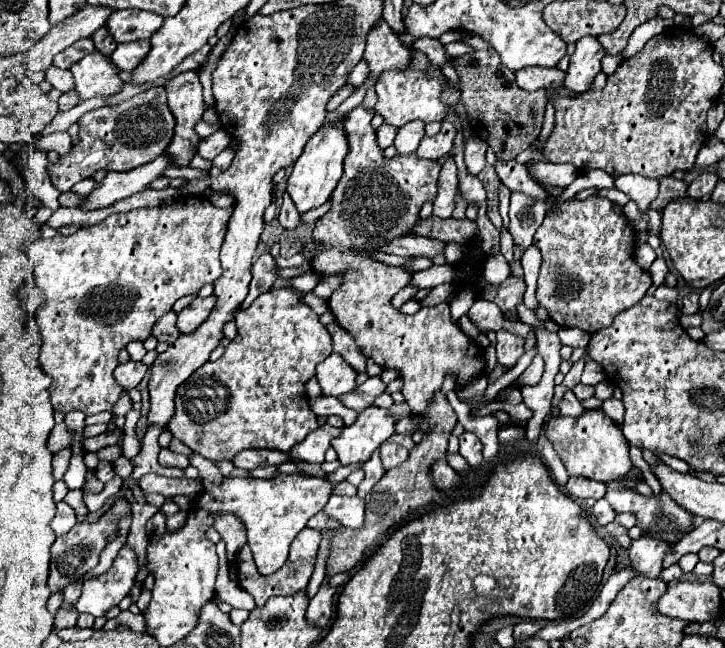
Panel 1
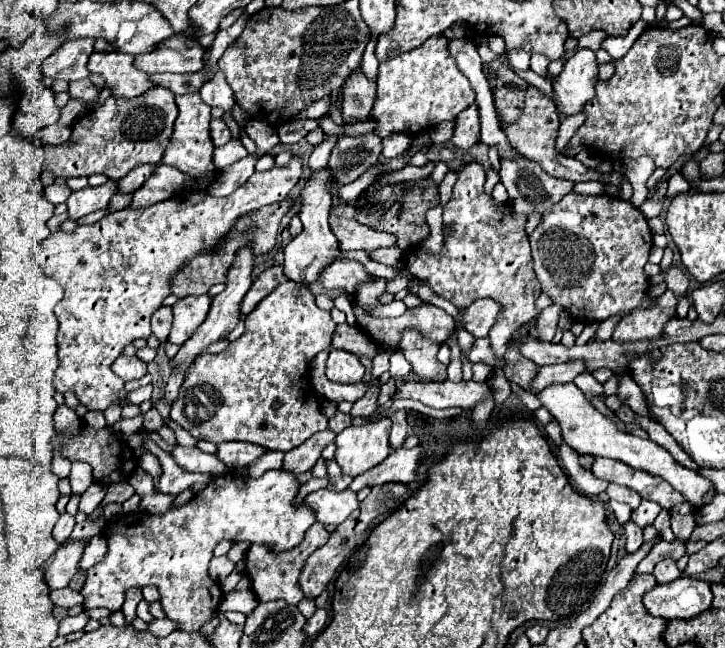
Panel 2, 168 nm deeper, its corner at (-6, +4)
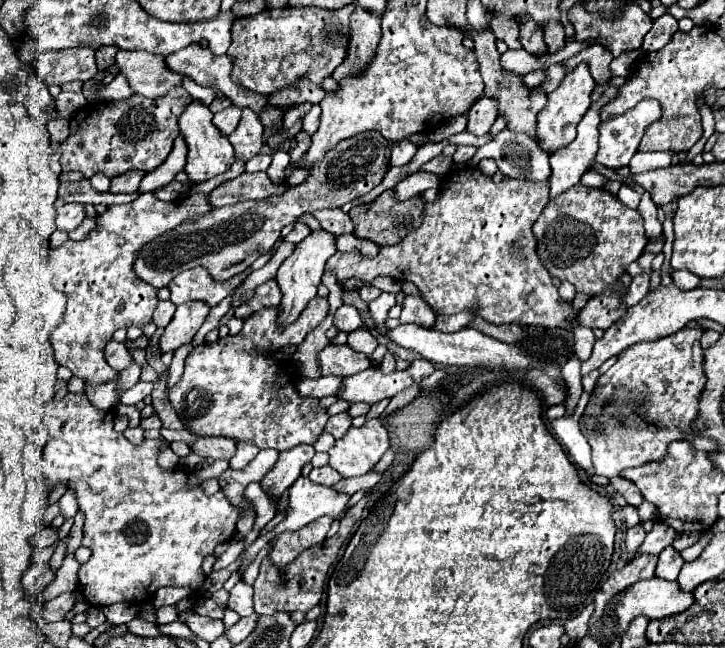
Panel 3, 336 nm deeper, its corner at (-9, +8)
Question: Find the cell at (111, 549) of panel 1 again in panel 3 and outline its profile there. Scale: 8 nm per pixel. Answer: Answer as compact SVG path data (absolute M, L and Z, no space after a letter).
M123 403L116 408L117 415L126 415L129 419L129 426L132 428L138 427L141 419L140 411L135 406L128 406Z

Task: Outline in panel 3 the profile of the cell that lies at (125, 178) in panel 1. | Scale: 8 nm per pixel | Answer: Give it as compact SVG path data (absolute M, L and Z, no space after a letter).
M65 204L57 210L57 228L71 232L81 224L83 218L85 218L83 204Z

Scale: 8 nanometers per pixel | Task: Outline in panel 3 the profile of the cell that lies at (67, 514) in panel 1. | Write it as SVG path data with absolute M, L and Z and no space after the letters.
M47 528L47 530L41 530L39 534L35 534L31 538L31 544L35 548L47 548L47 546L53 546L57 540L57 530L55 528Z

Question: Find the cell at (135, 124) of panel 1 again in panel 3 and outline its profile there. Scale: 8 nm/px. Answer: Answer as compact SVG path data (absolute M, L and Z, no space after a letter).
M173 88L173 92L149 100L133 94L121 102L97 102L87 104L69 120L69 138L61 142L61 166L63 172L77 170L85 178L103 172L109 178L121 176L129 170L151 172L165 162L173 148L173 140L179 134L177 120L193 98L185 88Z

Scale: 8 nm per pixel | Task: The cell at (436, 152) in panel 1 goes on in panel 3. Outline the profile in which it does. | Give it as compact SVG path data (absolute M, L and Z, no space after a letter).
M489 96L479 98L473 104L473 108L469 108L469 112L467 112L467 118L469 118L467 132L475 134L475 136L485 136L489 132L489 128L493 126L497 114L499 114L499 110L497 110L495 98L489 98Z

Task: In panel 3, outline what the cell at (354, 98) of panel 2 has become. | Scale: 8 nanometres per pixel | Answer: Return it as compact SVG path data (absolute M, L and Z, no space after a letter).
M355 2L355 12L351 16L351 38L347 46L347 56L341 66L335 68L333 78L341 80L345 76L357 76L357 72L373 60L373 48L381 38L381 18L365 10Z

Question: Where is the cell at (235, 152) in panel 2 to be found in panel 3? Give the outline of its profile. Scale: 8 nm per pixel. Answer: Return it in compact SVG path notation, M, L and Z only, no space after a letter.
M243 108L243 116L239 126L233 134L229 134L229 142L235 148L235 156L243 160L251 160L255 154L259 154L263 146L263 124L255 112L249 112L249 108Z

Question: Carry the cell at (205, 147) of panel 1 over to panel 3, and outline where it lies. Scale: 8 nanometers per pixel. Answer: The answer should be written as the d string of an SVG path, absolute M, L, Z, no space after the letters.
M229 106L229 108L225 108L225 110L221 110L221 112L215 114L213 124L215 124L225 136L229 136L229 134L237 128L239 120L241 120L241 108Z

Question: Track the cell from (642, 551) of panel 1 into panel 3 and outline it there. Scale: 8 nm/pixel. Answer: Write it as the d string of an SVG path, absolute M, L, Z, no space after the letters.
M667 546L667 548L659 554L655 576L663 578L663 580L677 580L681 566L683 566L681 554L679 554L673 546Z

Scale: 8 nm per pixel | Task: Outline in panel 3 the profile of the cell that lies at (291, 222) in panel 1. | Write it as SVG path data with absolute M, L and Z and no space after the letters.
M295 222L293 230L285 236L285 240L287 240L287 242L293 242L293 244L299 244L299 242L305 240L309 234L311 234L311 228L309 228L307 224L303 224L303 222Z

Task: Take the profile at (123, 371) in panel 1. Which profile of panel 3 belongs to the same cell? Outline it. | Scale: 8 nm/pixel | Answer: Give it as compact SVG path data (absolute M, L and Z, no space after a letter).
M109 340L109 342L105 344L105 350L103 350L103 352L105 352L105 360L107 360L107 364L109 364L113 370L117 370L117 372L125 370L125 368L133 362L129 350L127 350L121 342Z

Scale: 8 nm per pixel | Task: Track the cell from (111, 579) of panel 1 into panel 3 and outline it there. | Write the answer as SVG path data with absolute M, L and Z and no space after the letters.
M67 392L63 398L53 398L45 404L45 426L49 430L49 440L43 448L43 468L45 486L55 490L59 484L75 492L79 512L85 516L83 526L83 546L87 546L93 556L82 564L78 571L78 588L85 596L87 604L105 608L117 602L143 602L163 586L191 586L199 594L205 574L201 562L205 556L213 554L219 542L227 542L239 518L239 512L227 502L223 492L207 496L201 486L189 486L189 476L185 470L163 470L157 464L159 440L143 440L143 444L131 444L123 434L113 430L113 412L95 408L85 394Z

